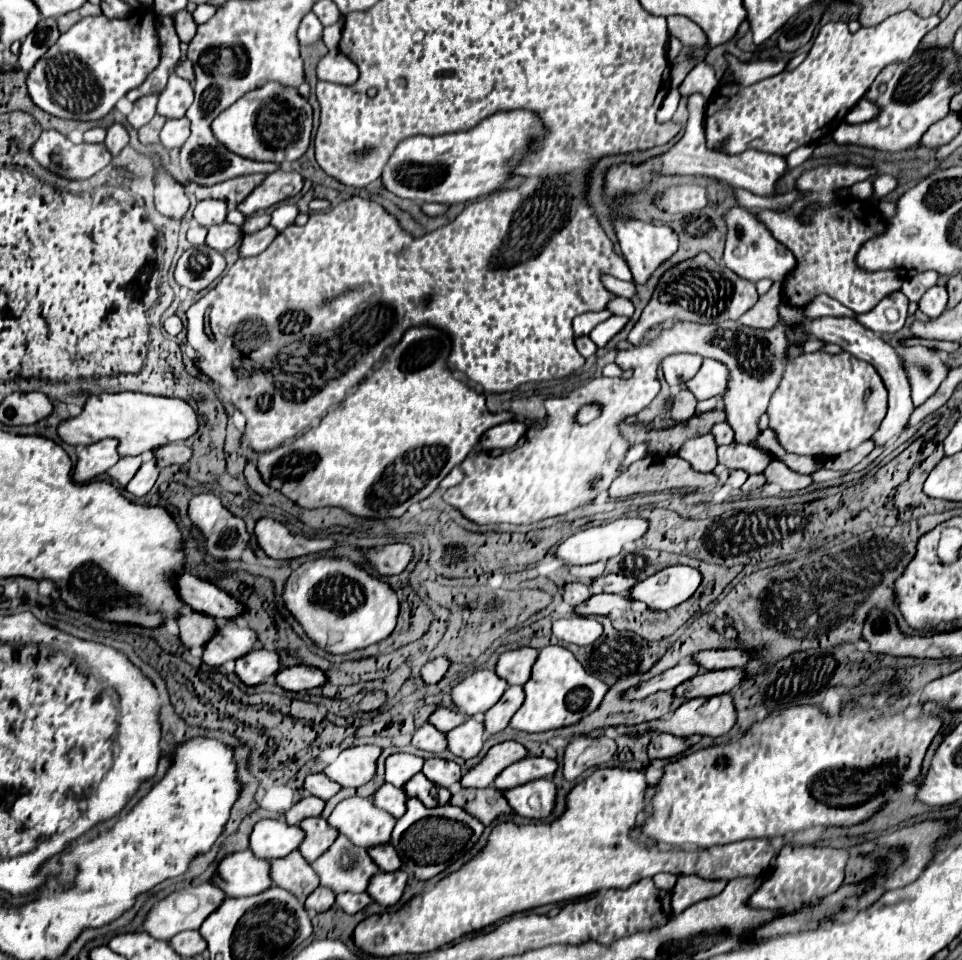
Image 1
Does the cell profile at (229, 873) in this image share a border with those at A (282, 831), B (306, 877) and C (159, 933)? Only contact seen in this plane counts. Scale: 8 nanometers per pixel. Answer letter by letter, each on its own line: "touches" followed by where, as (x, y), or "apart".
A: touches (257, 856)
B: touches (268, 872)
C: touches (219, 888)

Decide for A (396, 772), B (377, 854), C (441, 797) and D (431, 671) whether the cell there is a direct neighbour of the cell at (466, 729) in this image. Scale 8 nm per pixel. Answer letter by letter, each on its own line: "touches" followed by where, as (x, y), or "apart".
A: apart
B: apart
C: apart
D: apart

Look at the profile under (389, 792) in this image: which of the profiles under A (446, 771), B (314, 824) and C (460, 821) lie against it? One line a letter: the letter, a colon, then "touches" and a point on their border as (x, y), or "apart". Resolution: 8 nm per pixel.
A: apart
B: apart
C: touches (405, 810)

